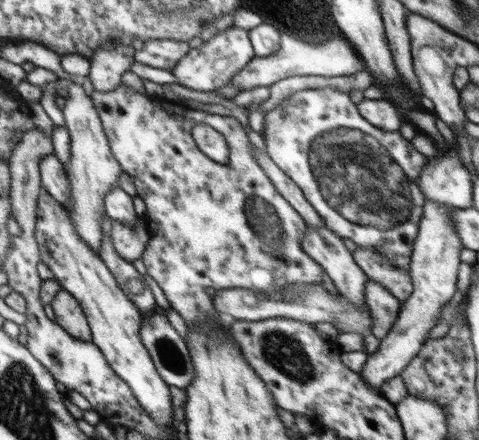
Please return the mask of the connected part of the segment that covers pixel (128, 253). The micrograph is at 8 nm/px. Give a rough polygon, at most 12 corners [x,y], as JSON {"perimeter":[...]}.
{"perimeter":[[144,217],[134,226],[114,220],[115,252],[131,263],[142,258],[150,239]]}

